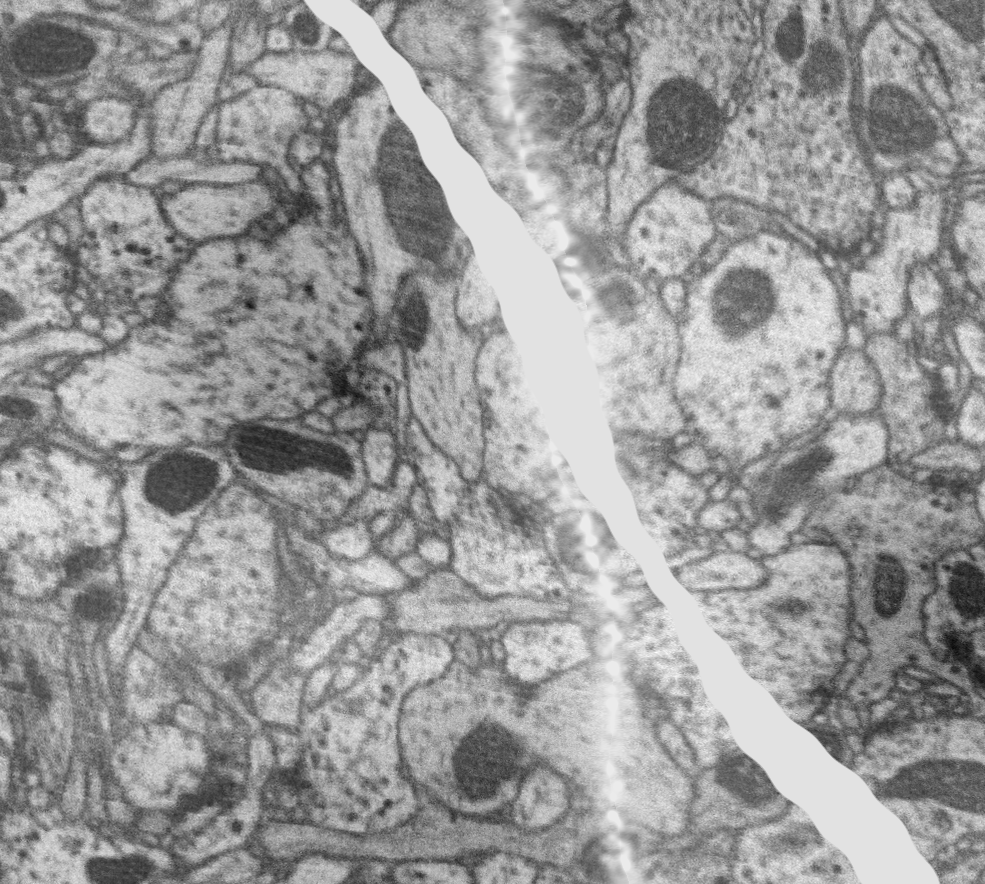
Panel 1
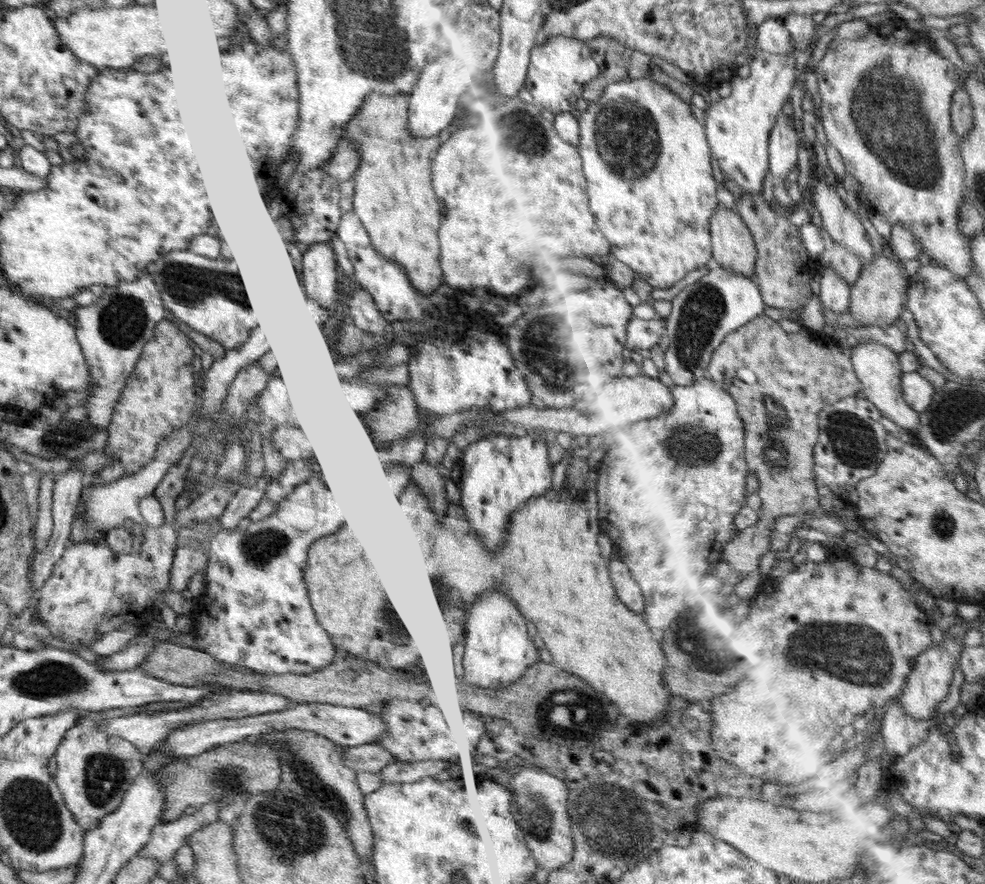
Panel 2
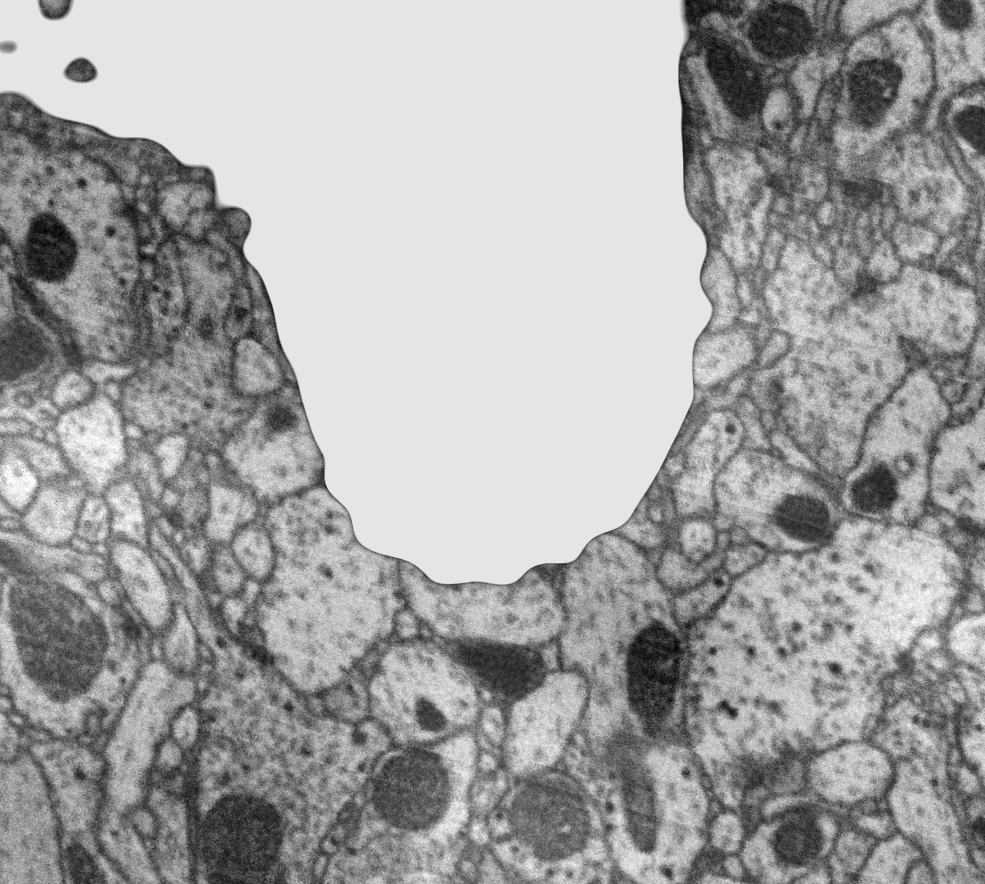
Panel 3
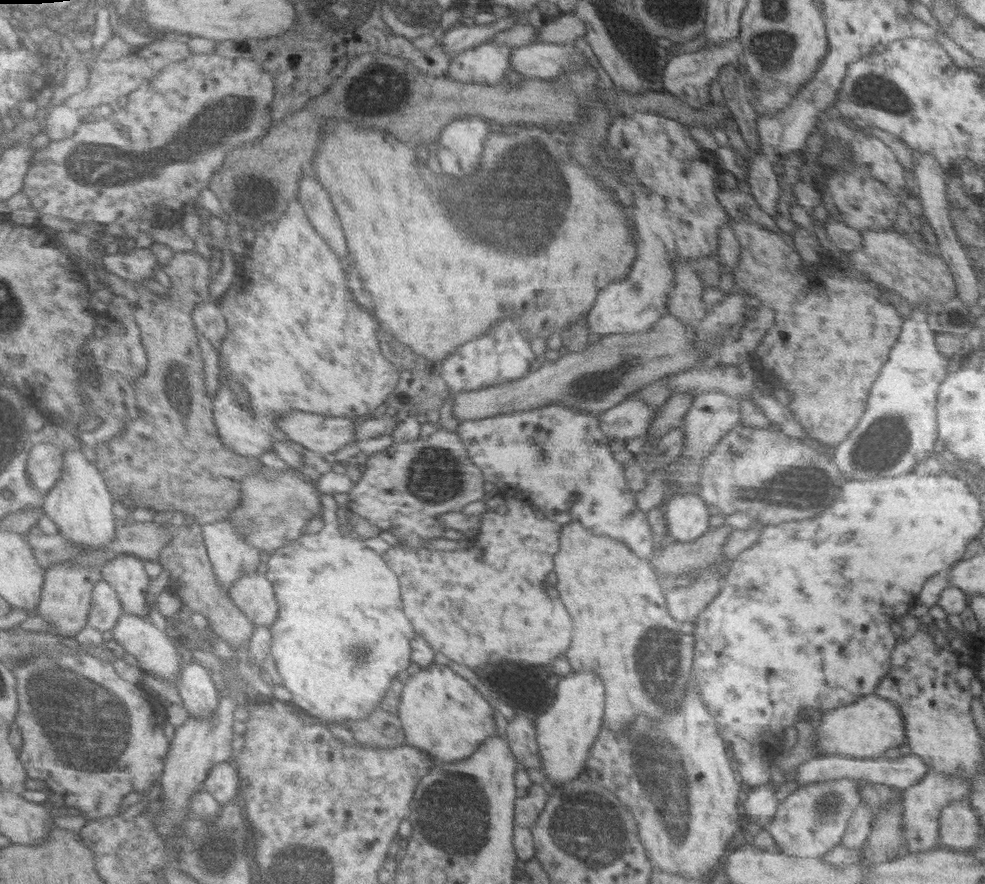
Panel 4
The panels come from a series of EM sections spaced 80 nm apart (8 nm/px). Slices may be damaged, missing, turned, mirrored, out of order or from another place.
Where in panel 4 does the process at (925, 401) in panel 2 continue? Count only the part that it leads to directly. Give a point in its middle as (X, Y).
(44, 464)

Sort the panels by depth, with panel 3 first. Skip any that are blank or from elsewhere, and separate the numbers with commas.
3, 4, 1, 2

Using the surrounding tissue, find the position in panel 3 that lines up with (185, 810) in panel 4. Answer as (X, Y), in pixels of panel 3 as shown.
(145, 743)

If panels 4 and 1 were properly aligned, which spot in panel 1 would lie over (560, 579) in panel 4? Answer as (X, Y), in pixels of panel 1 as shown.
(482, 417)

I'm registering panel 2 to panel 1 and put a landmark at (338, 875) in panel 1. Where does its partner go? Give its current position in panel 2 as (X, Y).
(242, 708)

